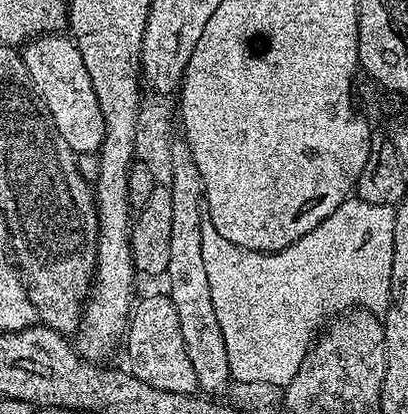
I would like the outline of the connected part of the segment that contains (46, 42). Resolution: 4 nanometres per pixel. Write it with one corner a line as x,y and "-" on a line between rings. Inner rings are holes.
44,33
28,40
22,46
20,56
30,86
37,92
42,110
49,116
56,134
80,156
90,151
91,154
98,152
105,137
105,123
97,93
94,92
90,75
86,72
85,62
81,61
81,53
74,40
61,33

